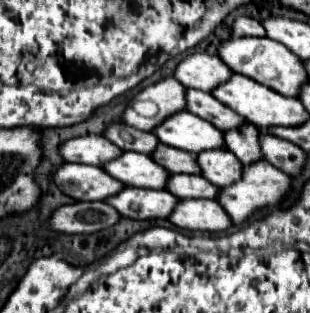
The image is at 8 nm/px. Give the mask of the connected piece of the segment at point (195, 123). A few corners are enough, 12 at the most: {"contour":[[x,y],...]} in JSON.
{"contour":[[190,111],[152,133],[188,153],[224,147],[222,131]]}

